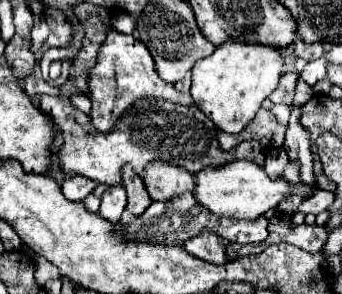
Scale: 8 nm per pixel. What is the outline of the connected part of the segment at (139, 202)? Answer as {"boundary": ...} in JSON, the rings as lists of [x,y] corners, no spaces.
{"boundary":[[[124,166],[124,172],[122,174],[124,174],[122,186],[128,192],[128,206],[126,206],[126,210],[132,216],[140,216],[152,204],[152,198],[148,194],[142,178],[134,170],[130,170],[130,166]]]}

